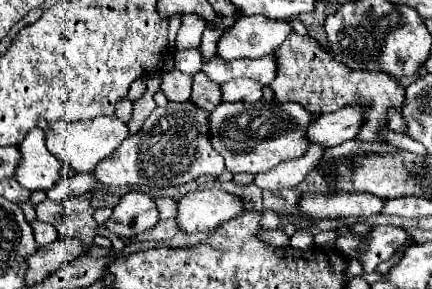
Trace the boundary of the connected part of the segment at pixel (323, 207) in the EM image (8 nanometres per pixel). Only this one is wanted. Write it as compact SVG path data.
M334 192L330 196L324 194L304 194L300 208L304 214L320 220L320 218L338 218L338 216L376 216L384 210L386 206L386 198L380 198L376 194L368 194L368 192Z

